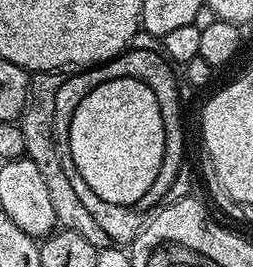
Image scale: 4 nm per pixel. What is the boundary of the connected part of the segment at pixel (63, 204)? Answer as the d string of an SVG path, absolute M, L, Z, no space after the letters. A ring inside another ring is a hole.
M38 71L38 72L36 72L36 74L34 74L34 75L32 76L32 78L30 78L30 80L29 80L29 99L28 99L28 101L25 103L25 108L23 109L23 113L21 114L21 118L20 118L20 120L19 120L20 125L21 125L21 128L23 129L23 145L25 146L24 158L30 159L31 161L35 161L35 169L39 169L39 174L41 174L41 176L43 176L43 182L47 185L47 197L51 197L51 209L55 209L55 217L57 218L57 223L60 224L60 226L61 226L62 228L64 228L64 230L66 230L66 231L77 231L77 233L78 233L81 237L83 237L83 238L85 238L87 241L89 241L93 247L96 247L96 248L98 248L98 249L103 248L103 247L108 247L108 246L110 246L110 243L111 243L111 242L110 242L110 240L109 240L109 237L108 237L107 233L105 233L105 232L103 231L103 229L99 229L98 222L96 222L96 221L94 220L94 218L91 217L91 215L90 215L89 213L87 213L87 209L84 208L83 201L79 201L79 198L75 195L76 182L74 182L74 180L71 178L70 172L67 170L67 167L66 167L66 171L67 171L67 172L65 172L65 167L64 167L63 164L61 164L61 155L60 155L59 152L57 152L57 143L59 143L59 136L56 135L56 134L53 132L53 114L55 113L55 93L56 93L57 90L59 89L59 85L61 84L61 81L62 81L62 76L61 76L60 74L58 74L57 71Z

